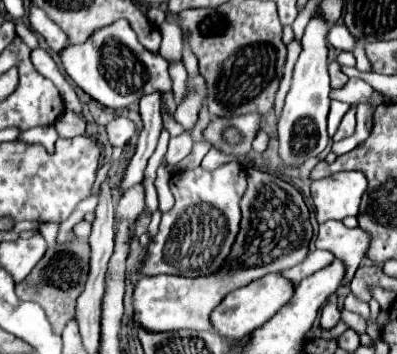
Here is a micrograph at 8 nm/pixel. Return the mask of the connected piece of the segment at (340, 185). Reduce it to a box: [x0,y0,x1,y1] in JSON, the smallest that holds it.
[311,172,367,224]

